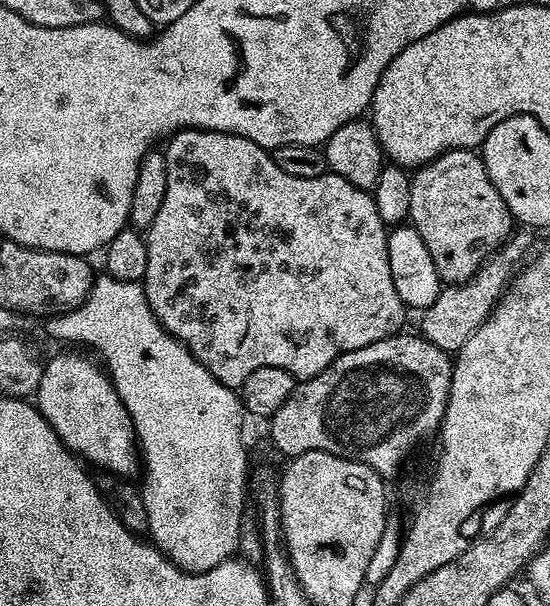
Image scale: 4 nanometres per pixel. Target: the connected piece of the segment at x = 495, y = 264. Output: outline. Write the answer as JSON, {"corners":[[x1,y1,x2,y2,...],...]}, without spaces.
{"corners":[[520,230,509,236,499,252,495,252,466,282,441,287,438,298,434,298,431,306,419,313,419,335,441,348,443,352,449,354,459,352,460,347,487,322,489,314,496,309,496,305,517,275,518,269,525,263,529,255,528,247,532,244,527,234,529,235,527,231]]}

